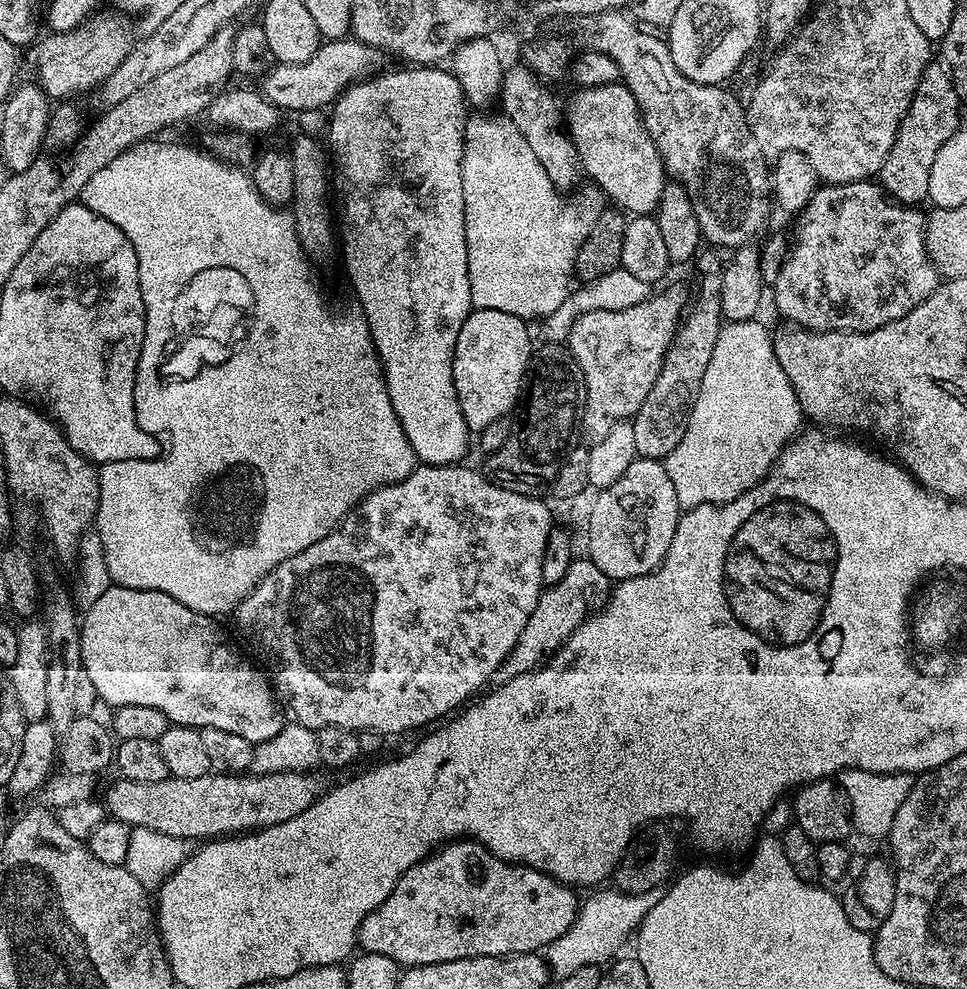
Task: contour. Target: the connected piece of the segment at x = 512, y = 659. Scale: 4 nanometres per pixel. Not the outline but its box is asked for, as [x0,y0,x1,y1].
[495,558,610,682]

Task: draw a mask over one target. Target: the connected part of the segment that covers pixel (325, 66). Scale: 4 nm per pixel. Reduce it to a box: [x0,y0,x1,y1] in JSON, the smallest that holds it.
[262,40,386,113]

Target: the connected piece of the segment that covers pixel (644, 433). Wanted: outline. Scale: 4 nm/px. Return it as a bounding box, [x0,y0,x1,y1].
[631,250,723,461]

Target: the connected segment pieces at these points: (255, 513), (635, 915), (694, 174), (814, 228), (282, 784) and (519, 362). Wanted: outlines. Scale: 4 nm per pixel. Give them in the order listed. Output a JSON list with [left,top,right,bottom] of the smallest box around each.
[[79,138,418,618],[575,886,666,967],[574,11,770,250],[774,179,938,332],[102,771,322,842],[454,308,534,430]]

